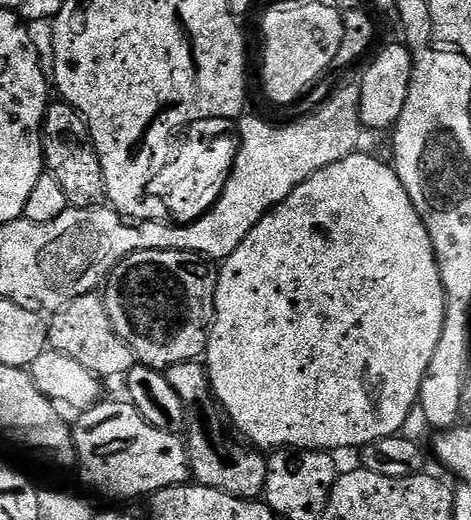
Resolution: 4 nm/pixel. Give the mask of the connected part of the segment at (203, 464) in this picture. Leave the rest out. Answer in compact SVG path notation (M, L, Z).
M202 361L186 362L185 364L173 364L166 370L169 384L181 396L183 408L185 411L185 441L187 444L187 455L191 465L191 478L200 486L217 488L226 494L232 494L238 498L250 498L259 500L264 497L263 489L267 483L267 458L264 451L242 441L230 442L227 439L227 430L229 431L229 422L223 412L223 407L215 400L215 393L211 387L211 381L207 375L207 367Z

